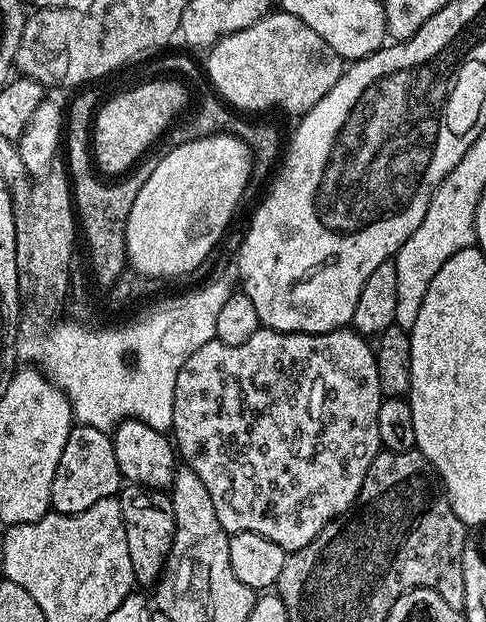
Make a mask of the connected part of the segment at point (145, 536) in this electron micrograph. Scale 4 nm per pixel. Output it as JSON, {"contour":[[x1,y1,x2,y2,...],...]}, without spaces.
{"contour":[[127,484,118,495,121,504,121,516,125,524,125,536,129,544,129,560,133,560,135,581,141,587,154,587,163,573,163,564,171,550,171,541,175,531,173,504,164,491,151,490,147,486]]}

